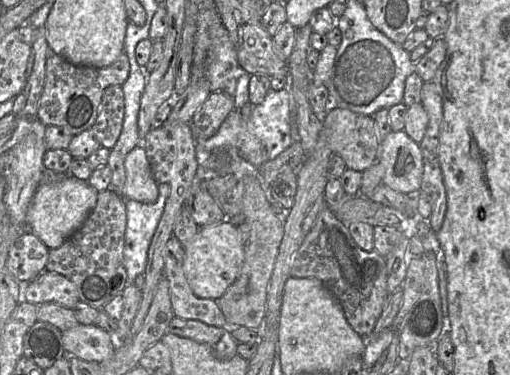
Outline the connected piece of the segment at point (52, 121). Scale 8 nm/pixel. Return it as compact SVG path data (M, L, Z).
M48 48L45 84L39 101L37 119L46 126L64 127L73 136L91 129L97 119L105 89L113 85L122 86L129 73L130 63L124 51L112 65L95 68L74 65Z

